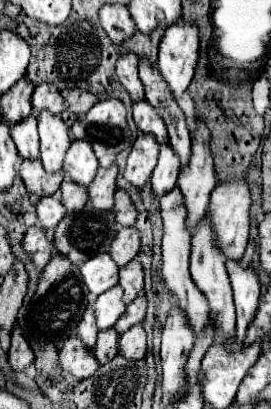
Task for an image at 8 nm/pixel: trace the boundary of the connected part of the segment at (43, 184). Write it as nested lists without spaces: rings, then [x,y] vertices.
[[[23,161],[21,177],[31,193],[43,197],[43,195],[53,195],[59,189],[65,171],[61,169],[55,173],[47,173],[39,161]]]

